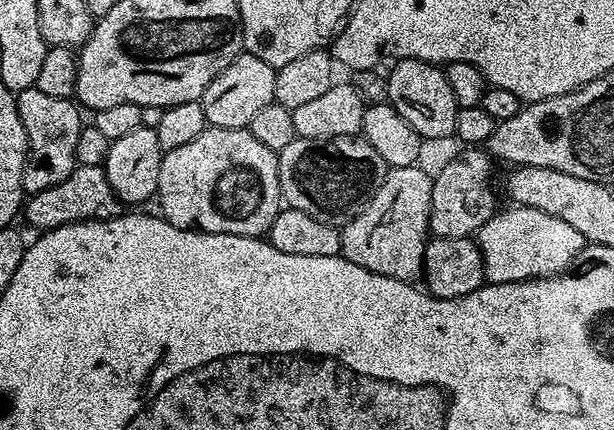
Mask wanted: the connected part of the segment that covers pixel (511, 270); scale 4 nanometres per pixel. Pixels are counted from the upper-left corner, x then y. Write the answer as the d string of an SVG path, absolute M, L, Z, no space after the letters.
M497 211L487 221L478 234L480 254L484 260L484 276L493 285L514 283L515 281L532 281L535 277L550 277L559 275L573 264L574 255L579 254L586 242L578 231L570 227L570 223L556 221L554 215L546 215L535 211L512 211L504 213Z

